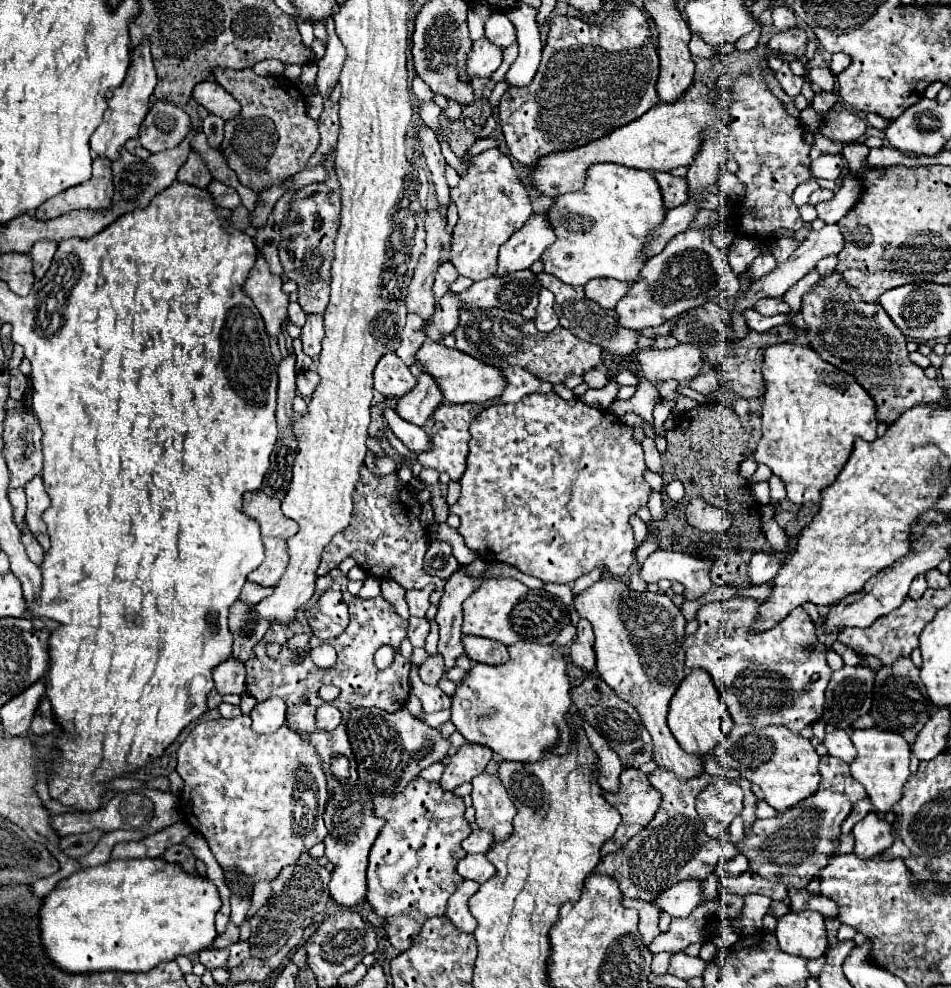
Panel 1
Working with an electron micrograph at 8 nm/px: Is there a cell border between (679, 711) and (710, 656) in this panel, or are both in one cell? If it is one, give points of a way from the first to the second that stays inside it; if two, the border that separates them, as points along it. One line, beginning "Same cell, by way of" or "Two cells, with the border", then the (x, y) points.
Two cells, with the border (688, 672), (703, 669), (706, 673), (709, 673), (717, 692), (720, 694), (721, 700), (724, 702), (735, 724)

